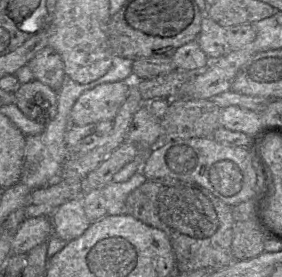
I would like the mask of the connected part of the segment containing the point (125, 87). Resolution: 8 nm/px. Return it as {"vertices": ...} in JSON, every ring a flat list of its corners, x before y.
{"vertices":[[132,81,106,82,84,91,71,109,71,124,84,126,101,121,113,121,131,86]]}

